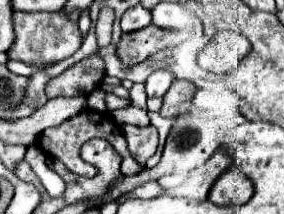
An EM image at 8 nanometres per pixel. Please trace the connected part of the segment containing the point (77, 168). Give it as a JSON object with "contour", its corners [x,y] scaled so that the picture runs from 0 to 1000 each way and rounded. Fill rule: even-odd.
{"contour":[[[285,519],[285,528],[257,537],[257,547],[243,547],[236,565],[222,565],[208,593],[158,603],[158,612],[137,631],[130,668],[137,668],[137,687],[165,715],[173,743],[201,743],[201,752],[215,752],[243,799],[257,799],[257,808],[271,808],[271,818],[327,827],[327,818],[342,808],[335,780],[327,780],[327,771],[306,771],[306,762],[285,743],[285,724],[278,724],[285,678],[292,678],[299,659],[327,650],[327,640],[377,650],[377,659],[412,696],[412,715],[433,734],[433,762],[426,762],[426,808],[433,808],[433,818],[475,818],[475,808],[504,799],[504,771],[489,771],[489,762],[468,743],[468,724],[454,715],[454,696],[447,696],[447,659],[440,659],[440,640],[433,640],[426,593],[356,593],[349,565],[335,556],[335,537],[327,537],[320,519]]]}

